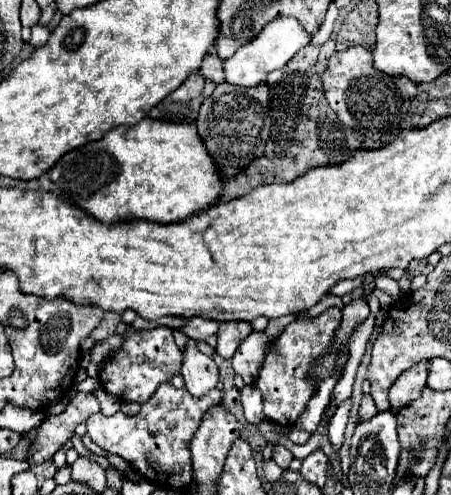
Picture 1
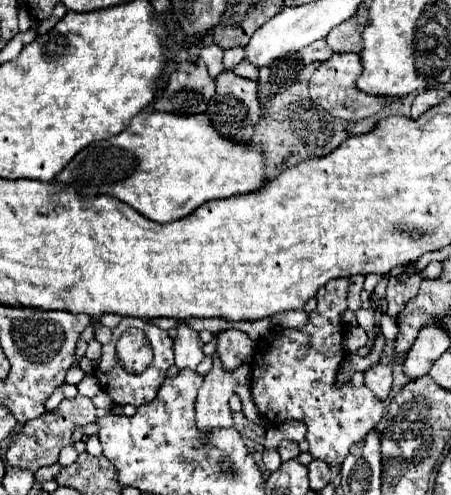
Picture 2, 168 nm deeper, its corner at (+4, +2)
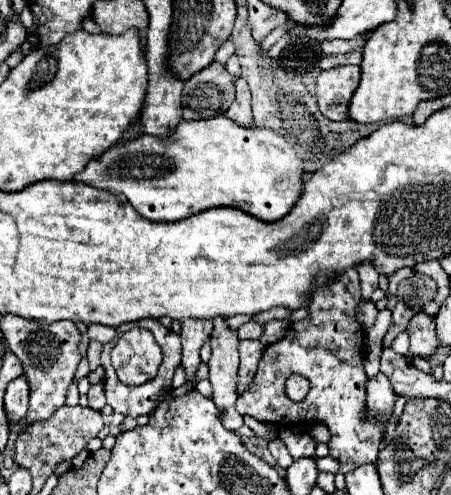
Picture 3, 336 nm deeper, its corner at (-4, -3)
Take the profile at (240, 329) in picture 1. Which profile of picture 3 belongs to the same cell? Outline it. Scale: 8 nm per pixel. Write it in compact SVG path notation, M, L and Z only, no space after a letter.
M240 340L240 372L238 372L240 392L252 382L258 370L258 362L264 354L264 348L266 346L260 340Z

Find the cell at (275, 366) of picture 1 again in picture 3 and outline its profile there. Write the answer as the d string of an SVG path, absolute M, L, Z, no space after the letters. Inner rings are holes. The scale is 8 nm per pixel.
M346 270L344 274L340 274L340 278L334 278L334 282L330 282L328 288L316 290L316 294L312 294L310 304L308 304L310 316L300 322L294 322L282 340L266 346L250 388L244 394L240 394L238 404L236 404L242 416L248 414L260 422L272 422L278 428L292 428L298 424L312 424L312 422L326 424L330 430L330 442L328 442L330 456L338 460L340 464L358 464L358 466L364 462L376 462L380 444L382 444L382 436L386 432L386 424L378 416L372 416L366 404L368 378L362 368L364 330L356 320L356 308L360 300L362 300L360 298L360 278L356 270ZM292 374L300 374L308 378L310 382L308 396L302 402L292 402L286 396L286 380Z

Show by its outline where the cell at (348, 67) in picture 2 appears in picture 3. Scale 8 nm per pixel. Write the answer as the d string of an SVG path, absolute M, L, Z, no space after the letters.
M338 66L322 70L318 76L316 98L320 112L330 120L348 120L350 100L360 84L360 66Z

